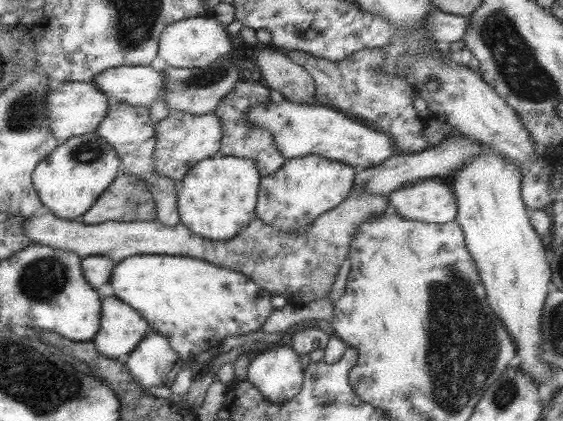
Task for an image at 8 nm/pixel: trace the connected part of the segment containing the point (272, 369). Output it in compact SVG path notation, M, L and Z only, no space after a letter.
M272 345L252 355L247 380L274 404L286 403L300 392L304 370L291 346Z

